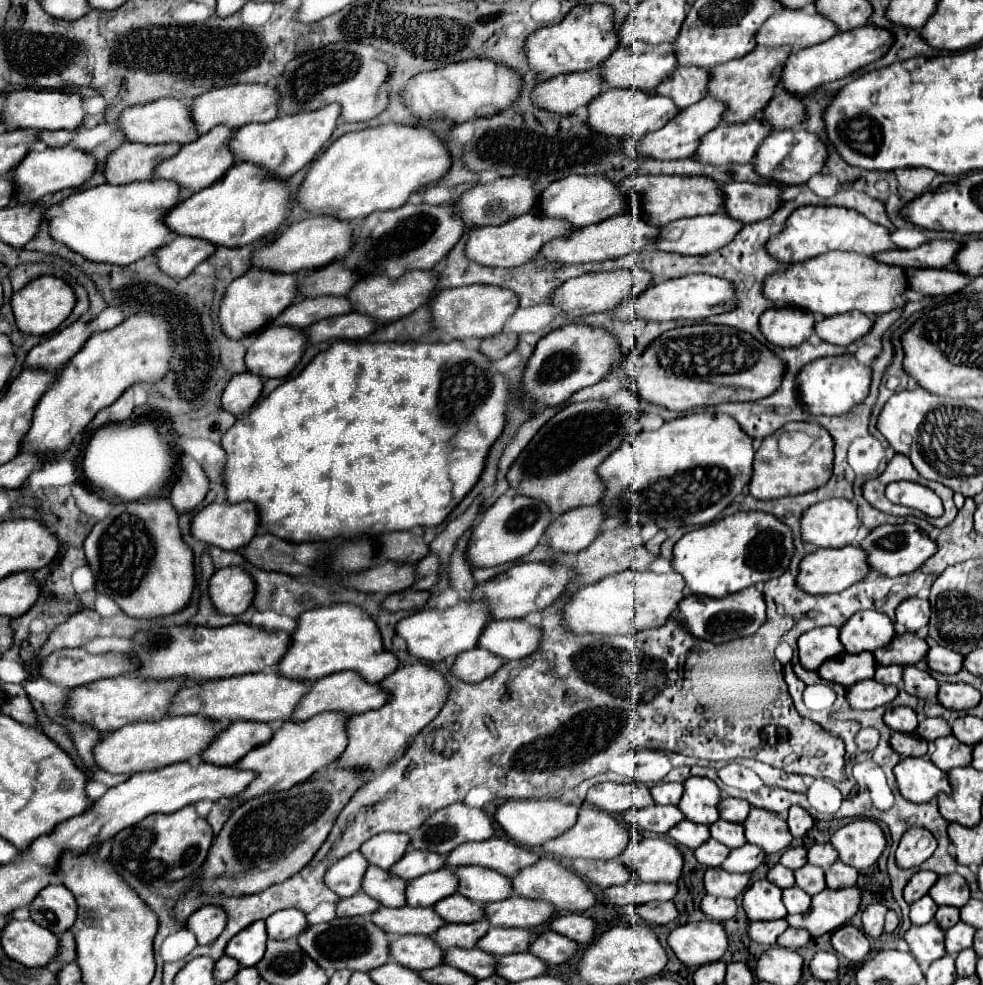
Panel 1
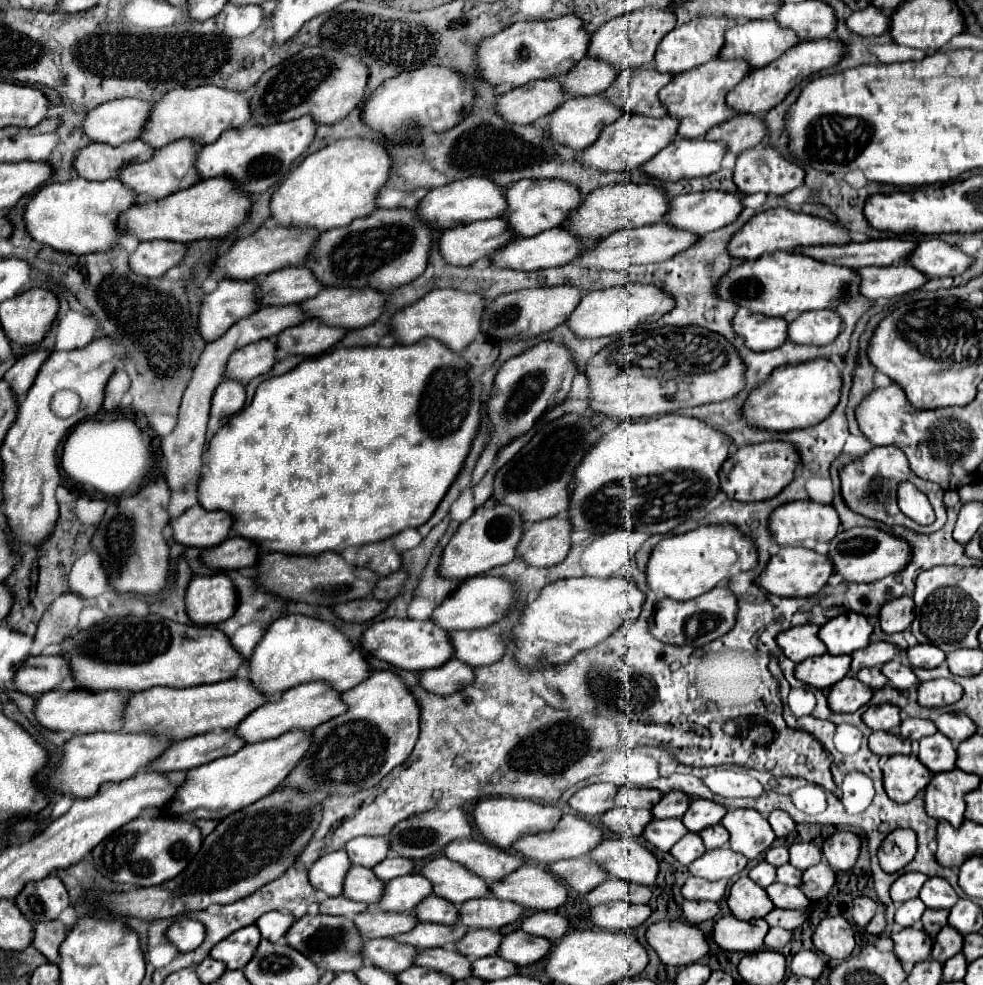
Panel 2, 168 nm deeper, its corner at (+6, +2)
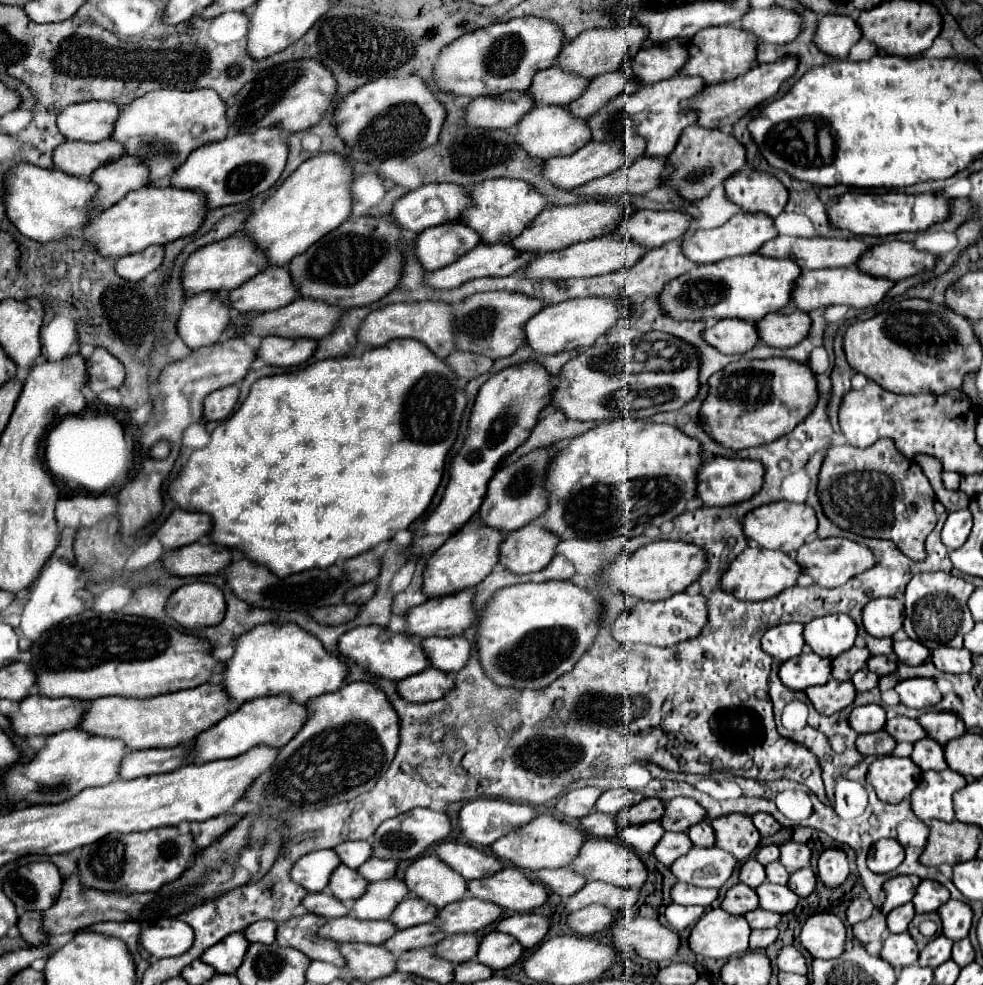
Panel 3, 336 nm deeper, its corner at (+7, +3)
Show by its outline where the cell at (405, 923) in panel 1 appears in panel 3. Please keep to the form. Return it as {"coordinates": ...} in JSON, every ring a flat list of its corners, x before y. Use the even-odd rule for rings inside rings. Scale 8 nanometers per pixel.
{"coordinates":[[346,915,338,919,330,919,322,929,320,935,334,939,338,943,346,941,358,941,358,943,370,943,370,945,382,945,396,933,396,925,392,921,362,920]]}

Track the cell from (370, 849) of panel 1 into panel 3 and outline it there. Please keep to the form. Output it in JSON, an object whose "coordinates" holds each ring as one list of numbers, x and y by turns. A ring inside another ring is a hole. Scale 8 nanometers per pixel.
{"coordinates":[[346,841,334,847,334,851,340,855,342,863,352,869,358,869,364,861,372,857,372,845,368,841]]}

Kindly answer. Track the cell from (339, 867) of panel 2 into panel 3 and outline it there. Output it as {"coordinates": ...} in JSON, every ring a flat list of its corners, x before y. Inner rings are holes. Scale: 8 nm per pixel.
{"coordinates":[[314,851,296,861,292,867,292,879,312,893,326,891,328,879,340,863,342,861,336,851]]}

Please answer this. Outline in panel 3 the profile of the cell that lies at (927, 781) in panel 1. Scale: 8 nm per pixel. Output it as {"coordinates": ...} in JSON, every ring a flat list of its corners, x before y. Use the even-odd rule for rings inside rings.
{"coordinates":[[886,755,876,759,868,769,868,779,876,795,886,803,900,803,910,797,918,785,922,769,910,757]]}

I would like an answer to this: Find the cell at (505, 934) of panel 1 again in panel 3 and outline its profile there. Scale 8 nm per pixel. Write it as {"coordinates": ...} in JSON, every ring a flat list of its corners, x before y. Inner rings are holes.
{"coordinates":[[456,933,456,935,448,935,444,941,440,941,434,951,438,957,444,957,448,961,456,961,456,963,464,963,476,957,480,947,480,937,476,937,474,933]]}

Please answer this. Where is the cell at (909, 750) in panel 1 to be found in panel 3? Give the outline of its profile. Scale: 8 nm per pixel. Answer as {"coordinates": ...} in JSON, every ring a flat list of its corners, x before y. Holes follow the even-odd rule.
{"coordinates":[[878,731,878,733,868,733,868,735,860,735,858,741,856,741,856,747,862,755,876,755,876,757,882,757,882,755,890,755,894,753,894,747,896,747,896,741,886,733,886,731]]}

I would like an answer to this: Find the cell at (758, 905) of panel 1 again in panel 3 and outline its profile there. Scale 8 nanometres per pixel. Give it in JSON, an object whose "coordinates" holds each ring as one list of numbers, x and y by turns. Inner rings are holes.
{"coordinates":[[736,883,734,887,730,887,722,901,722,909,732,915,746,915,756,907,758,907,758,895,744,883]]}

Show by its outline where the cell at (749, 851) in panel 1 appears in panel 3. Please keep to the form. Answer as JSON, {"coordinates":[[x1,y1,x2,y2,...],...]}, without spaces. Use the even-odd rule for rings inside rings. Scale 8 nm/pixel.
{"coordinates":[[692,847,688,855,672,863,672,873,678,881,692,883,696,887,714,887,720,889,736,867,736,857,722,851,720,847]]}

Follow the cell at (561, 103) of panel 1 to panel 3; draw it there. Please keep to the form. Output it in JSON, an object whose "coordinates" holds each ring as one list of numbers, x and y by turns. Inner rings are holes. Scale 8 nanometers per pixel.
{"coordinates":[[504,93,476,97,466,107,466,123,480,129,510,129,536,107,536,101,528,93]]}

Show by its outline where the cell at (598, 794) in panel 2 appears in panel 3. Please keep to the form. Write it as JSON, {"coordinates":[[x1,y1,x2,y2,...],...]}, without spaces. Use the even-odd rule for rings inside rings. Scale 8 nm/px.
{"coordinates":[[580,787,580,789,568,791,556,803,556,809,570,819,582,819,594,811,594,805,600,795,602,795,600,787]]}

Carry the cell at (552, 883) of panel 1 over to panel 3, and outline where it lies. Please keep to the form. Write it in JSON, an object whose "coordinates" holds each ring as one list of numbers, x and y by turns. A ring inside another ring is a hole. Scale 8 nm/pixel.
{"coordinates":[[504,867,492,877,468,881,468,893,514,913,538,909,548,901,548,889,536,881,530,881,518,867]]}

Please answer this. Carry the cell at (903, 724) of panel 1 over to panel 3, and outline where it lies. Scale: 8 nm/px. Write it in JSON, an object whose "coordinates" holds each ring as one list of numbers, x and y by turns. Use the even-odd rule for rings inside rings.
{"coordinates":[[862,705,852,711,848,721,858,733,876,733,886,725,886,711,880,705]]}

